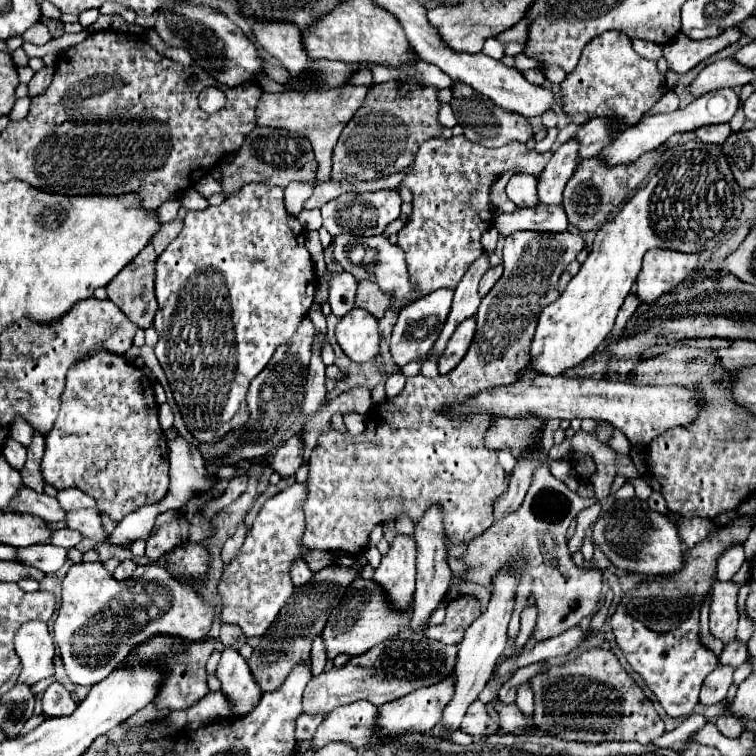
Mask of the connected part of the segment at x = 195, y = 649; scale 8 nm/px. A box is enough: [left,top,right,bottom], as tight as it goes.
[127,635,215,711]

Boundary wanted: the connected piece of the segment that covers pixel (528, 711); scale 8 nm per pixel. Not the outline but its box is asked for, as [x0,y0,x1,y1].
[515,683,533,719]

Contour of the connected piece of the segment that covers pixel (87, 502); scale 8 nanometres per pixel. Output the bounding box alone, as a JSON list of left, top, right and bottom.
[57,489,97,511]

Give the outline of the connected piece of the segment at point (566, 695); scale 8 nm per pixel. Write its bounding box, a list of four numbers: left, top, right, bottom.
[533,649,665,743]

